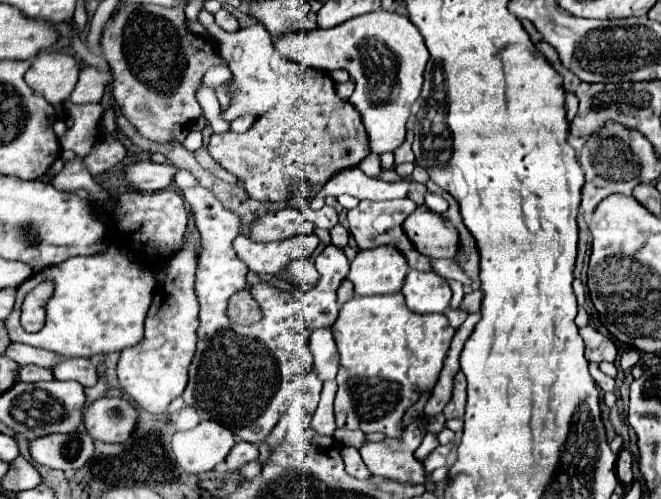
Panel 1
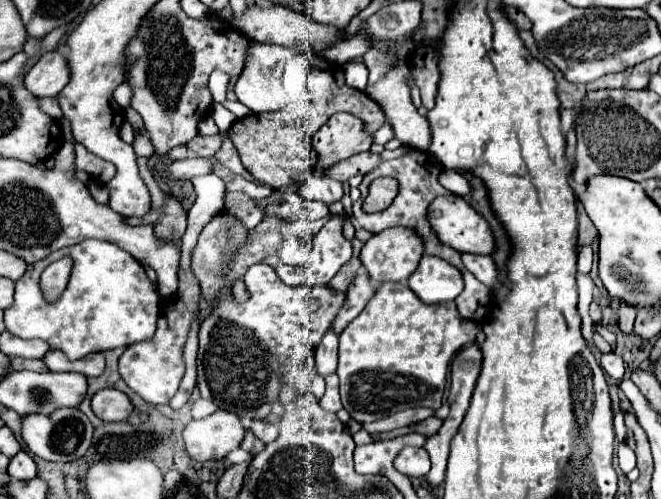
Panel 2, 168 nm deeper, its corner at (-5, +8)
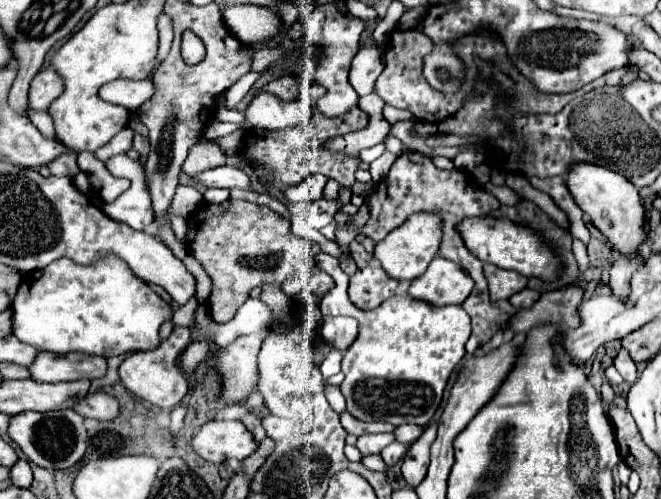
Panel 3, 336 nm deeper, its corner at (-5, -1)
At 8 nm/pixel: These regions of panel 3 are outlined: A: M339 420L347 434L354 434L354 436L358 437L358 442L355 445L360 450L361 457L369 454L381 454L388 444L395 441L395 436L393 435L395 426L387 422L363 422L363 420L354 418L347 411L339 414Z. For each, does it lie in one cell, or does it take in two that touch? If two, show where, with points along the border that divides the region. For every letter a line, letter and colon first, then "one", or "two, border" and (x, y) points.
A: two, border (392, 433), (363, 433), (358, 437)

